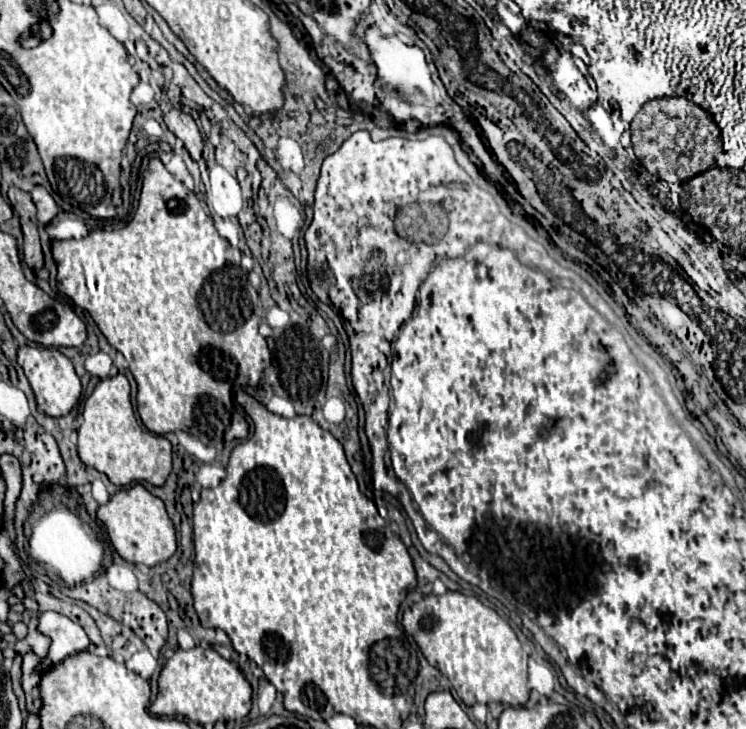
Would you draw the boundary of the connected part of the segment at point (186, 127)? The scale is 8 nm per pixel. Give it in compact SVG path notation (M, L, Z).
M172 108L170 112L164 114L164 122L166 122L168 130L184 142L184 146L190 152L192 160L198 162L202 158L204 142L202 142L202 136L200 136L200 130L198 130L194 118L190 114L182 112L182 110Z

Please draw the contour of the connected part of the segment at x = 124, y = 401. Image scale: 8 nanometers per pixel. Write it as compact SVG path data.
M124 374L102 380L84 402L82 426L78 428L78 456L84 464L106 474L116 486L148 482L164 486L172 472L172 444L158 434L140 428L130 406L130 384Z

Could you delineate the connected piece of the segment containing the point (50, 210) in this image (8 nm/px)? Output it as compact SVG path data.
M34 186L34 190L30 194L32 194L32 200L38 208L38 222L48 224L59 212L59 207L56 206L54 198L42 186Z

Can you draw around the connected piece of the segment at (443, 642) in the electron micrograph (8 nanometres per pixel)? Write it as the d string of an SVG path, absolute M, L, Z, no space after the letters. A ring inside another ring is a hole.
M450 590L442 596L430 594L404 612L402 626L414 636L426 660L452 682L466 706L474 706L476 702L522 706L528 702L528 654L522 650L510 624L476 596Z

